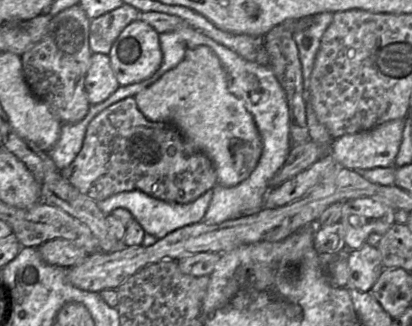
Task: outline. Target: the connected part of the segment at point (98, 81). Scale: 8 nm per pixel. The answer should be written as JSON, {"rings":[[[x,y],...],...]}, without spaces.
{"rings":[[[92,53],[85,77],[85,90],[90,105],[105,101],[119,87],[108,54]]]}

